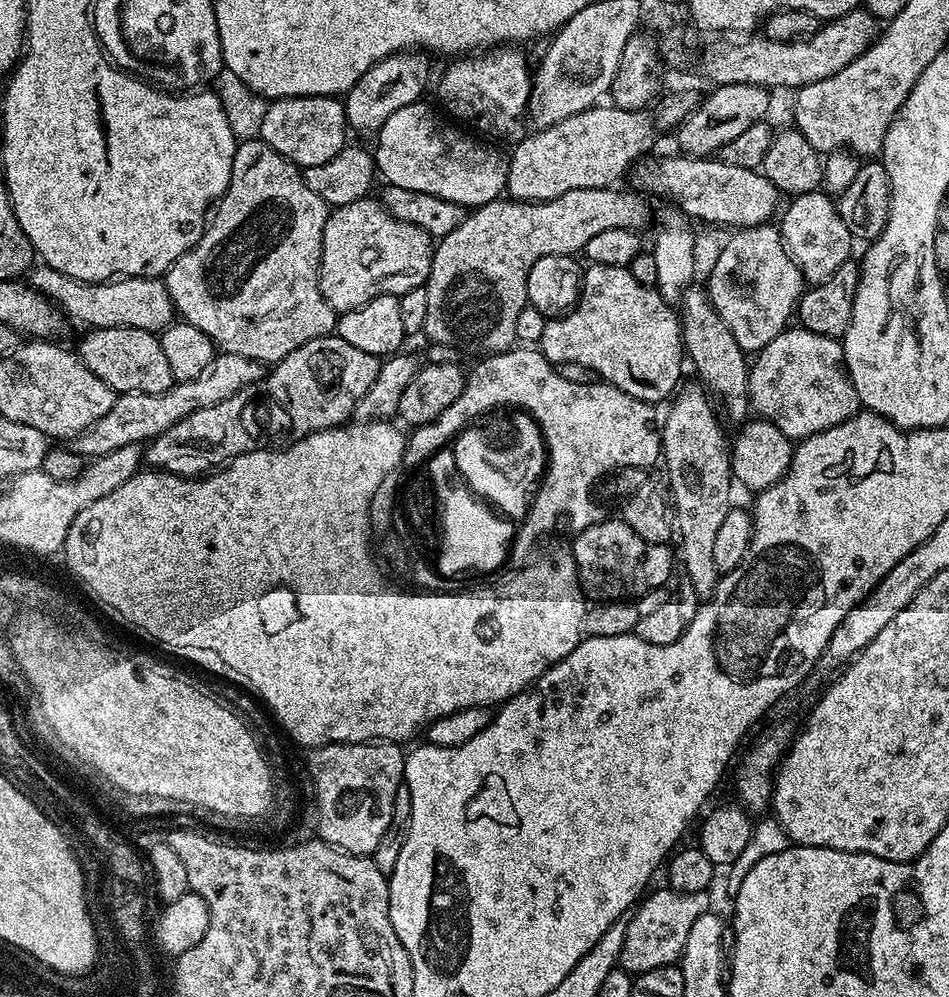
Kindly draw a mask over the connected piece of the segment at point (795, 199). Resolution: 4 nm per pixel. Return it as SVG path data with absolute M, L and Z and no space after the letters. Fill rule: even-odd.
M827 191L807 192L793 196L787 202L788 209L784 217L782 212L778 220L784 248L809 285L824 283L843 263L850 260L854 238L850 230L846 230L846 222L842 222L837 201Z

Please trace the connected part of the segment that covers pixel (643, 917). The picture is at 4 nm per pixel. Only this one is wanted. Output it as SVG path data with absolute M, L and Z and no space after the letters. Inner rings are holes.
M667 886L651 892L643 897L639 906L631 913L626 942L622 942L619 967L629 974L649 972L666 964L676 964L684 953L686 938L690 938L694 922L698 922L698 918L702 918L702 914L713 907L708 892L676 892Z

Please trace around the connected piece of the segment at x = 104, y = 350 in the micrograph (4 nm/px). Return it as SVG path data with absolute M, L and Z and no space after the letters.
M126 326L93 328L85 331L85 333L85 336L80 340L80 348L78 347L80 361L90 370L94 370L94 374L98 374L98 378L102 378L102 382L106 382L106 386L110 386L113 392L117 394L122 392L162 394L172 388L174 381L170 374L170 365L166 359L166 354L162 354L160 337L157 333L147 332L146 330L134 330Z

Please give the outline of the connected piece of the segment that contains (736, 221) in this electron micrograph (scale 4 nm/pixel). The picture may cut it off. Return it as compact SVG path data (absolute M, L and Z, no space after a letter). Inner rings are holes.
M687 154L675 155L664 156L661 160L648 160L652 158L637 160L630 172L633 184L631 187L644 194L653 192L656 196L669 196L672 199L669 201L672 201L675 207L693 221L706 220L710 224L725 224L728 230L753 228L759 224L769 223L777 215L776 203L782 200L782 193L768 181L763 171L742 166L730 166L730 162L719 158L689 156Z

